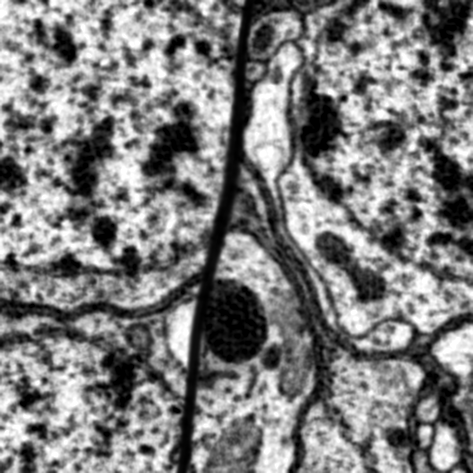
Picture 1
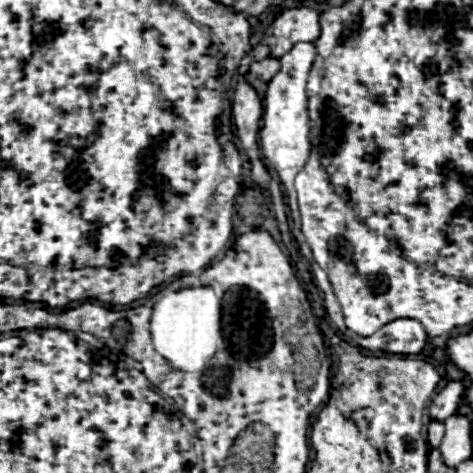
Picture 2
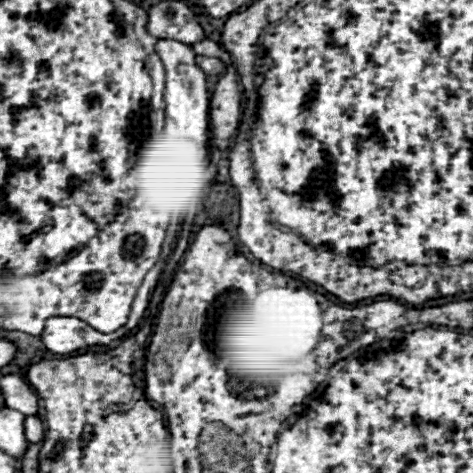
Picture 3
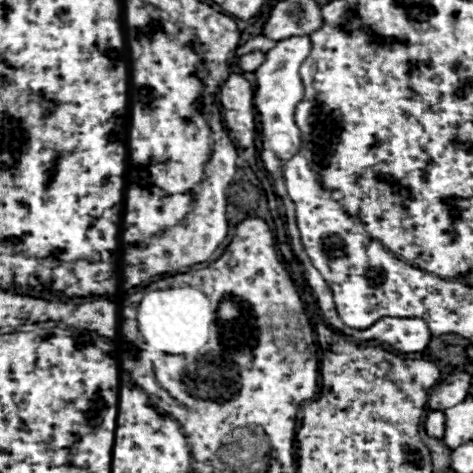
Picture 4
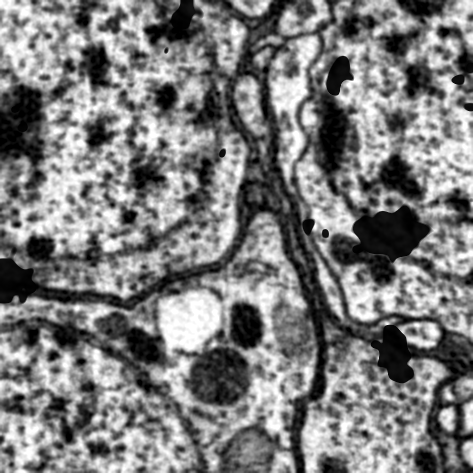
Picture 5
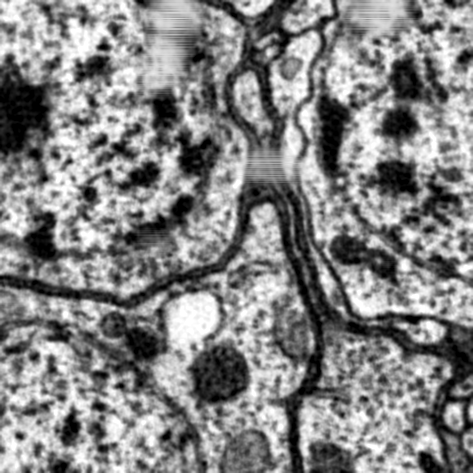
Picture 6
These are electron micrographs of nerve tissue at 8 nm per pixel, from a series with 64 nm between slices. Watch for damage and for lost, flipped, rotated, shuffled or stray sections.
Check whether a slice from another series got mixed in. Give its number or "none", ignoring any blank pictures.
none

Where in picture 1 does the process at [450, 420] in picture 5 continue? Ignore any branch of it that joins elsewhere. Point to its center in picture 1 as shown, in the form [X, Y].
[425, 433]

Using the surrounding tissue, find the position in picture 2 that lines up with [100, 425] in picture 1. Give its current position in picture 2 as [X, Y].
[88, 422]

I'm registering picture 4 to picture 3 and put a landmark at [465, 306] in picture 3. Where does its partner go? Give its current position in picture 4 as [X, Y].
[21, 306]

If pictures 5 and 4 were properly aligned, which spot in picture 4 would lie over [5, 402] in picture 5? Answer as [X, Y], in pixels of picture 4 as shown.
[11, 402]

